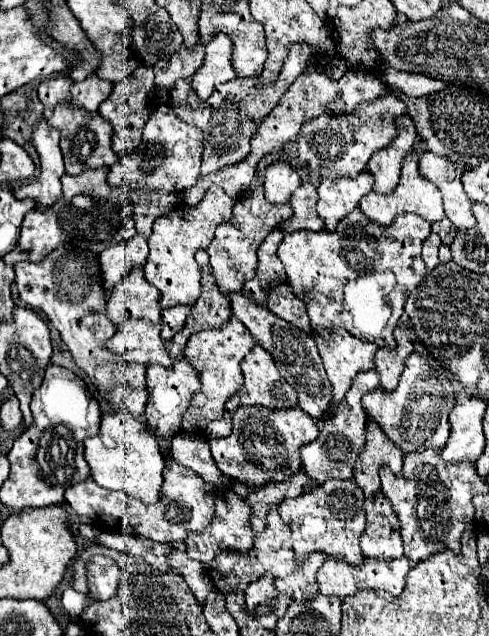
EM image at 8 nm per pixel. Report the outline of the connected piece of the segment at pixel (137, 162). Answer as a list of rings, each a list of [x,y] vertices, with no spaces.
[[[158,106],[144,126],[142,142],[132,154],[120,158],[110,168],[108,182],[114,186],[130,186],[130,188],[140,186],[140,188],[178,194],[188,186],[196,184],[196,178],[200,176],[202,148],[204,148],[204,134],[200,128],[182,122],[178,116],[174,116],[172,108]]]

